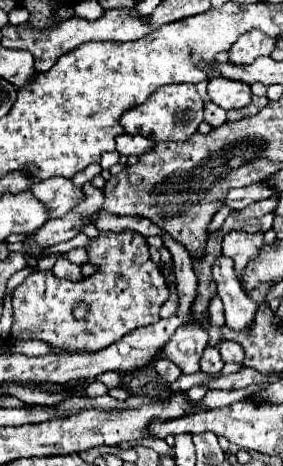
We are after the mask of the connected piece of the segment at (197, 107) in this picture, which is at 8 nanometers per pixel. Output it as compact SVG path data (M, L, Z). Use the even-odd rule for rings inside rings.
M167 84L157 88L143 104L127 110L119 124L127 134L141 134L153 142L187 140L203 122L203 100L193 84Z

